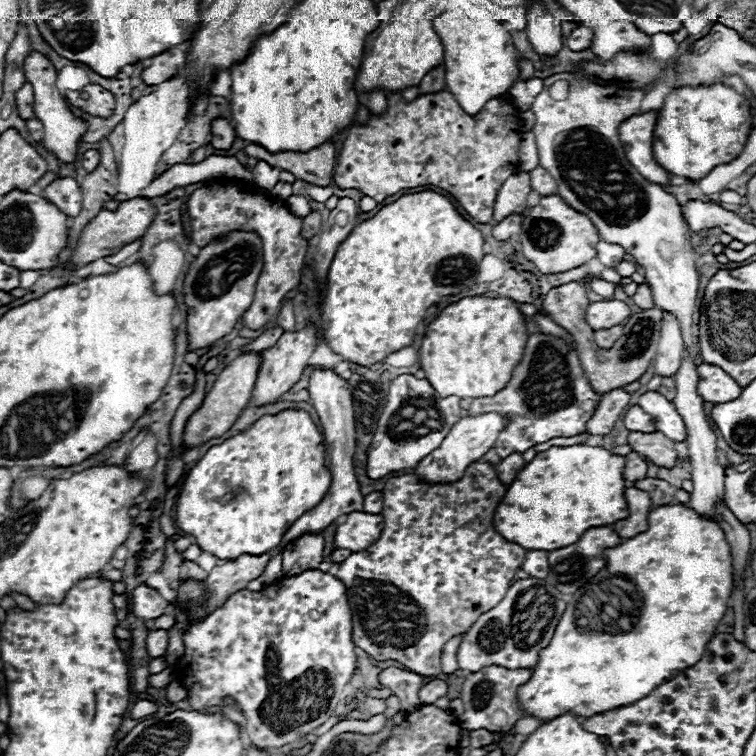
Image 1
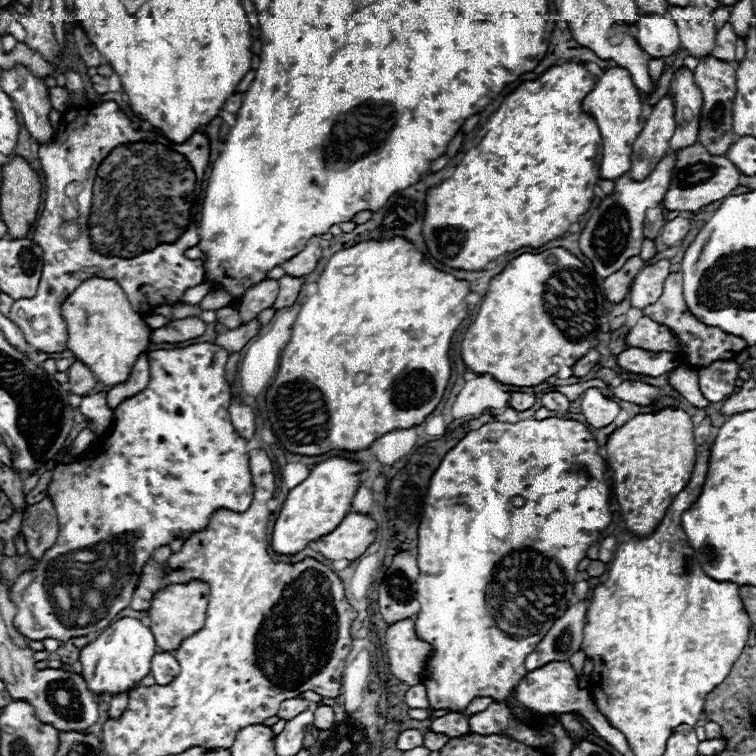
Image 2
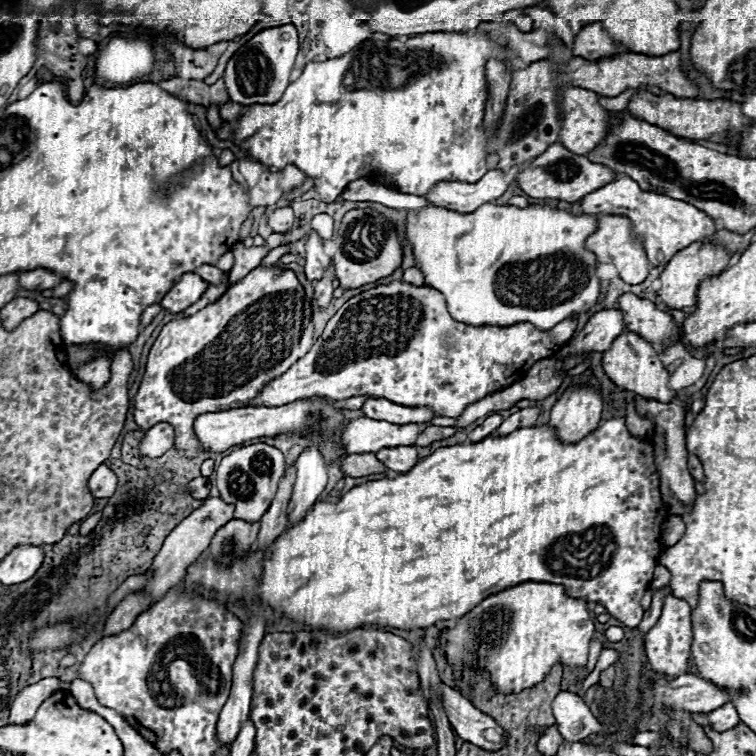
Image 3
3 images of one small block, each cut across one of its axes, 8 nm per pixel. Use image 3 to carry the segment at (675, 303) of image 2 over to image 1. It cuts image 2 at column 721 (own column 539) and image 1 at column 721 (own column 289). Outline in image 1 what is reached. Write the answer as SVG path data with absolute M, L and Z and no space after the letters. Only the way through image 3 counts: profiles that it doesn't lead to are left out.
M700 364L696 370L698 370L696 390L704 402L712 402L712 404L730 402L738 398L738 394L742 392L742 388L718 366Z

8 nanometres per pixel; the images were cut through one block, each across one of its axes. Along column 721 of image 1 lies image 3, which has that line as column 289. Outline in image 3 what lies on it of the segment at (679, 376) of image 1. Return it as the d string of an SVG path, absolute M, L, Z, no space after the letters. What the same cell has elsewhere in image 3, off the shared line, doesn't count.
M292 462L292 464L286 468L284 478L280 480L278 492L276 492L270 508L266 510L266 514L264 514L262 520L260 520L262 526L260 526L260 532L258 532L256 548L266 550L266 548L286 530L286 524L288 524L286 508L288 508L288 502L290 502L290 494L292 494L294 480L296 480L296 466L294 466L294 462Z

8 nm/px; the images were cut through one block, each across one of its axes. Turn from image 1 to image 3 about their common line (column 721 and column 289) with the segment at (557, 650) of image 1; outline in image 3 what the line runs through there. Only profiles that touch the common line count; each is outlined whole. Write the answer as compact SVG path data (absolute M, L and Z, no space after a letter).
M612 418L602 422L588 438L582 438L578 444L566 446L562 444L550 426L534 426L534 428L520 428L504 438L486 436L474 444L458 444L450 448L438 448L428 458L420 460L410 472L400 472L394 478L380 478L370 480L360 486L348 490L336 502L316 502L306 516L296 522L292 528L284 530L274 544L260 552L250 548L246 556L232 558L232 564L226 566L208 554L202 554L194 564L188 566L186 576L182 578L182 588L188 590L192 596L200 596L204 600L216 600L220 606L232 606L234 602L242 602L242 608L248 610L256 600L262 608L272 608L280 618L290 618L292 622L310 626L312 630L324 630L332 636L342 636L352 630L364 628L368 624L378 626L392 626L400 630L418 630L434 626L438 620L452 620L464 616L476 602L482 602L488 594L496 594L506 590L508 586L516 586L526 580L536 582L552 582L566 586L572 598L582 598L586 602L604 604L606 612L612 614L618 622L628 628L636 628L642 620L642 606L640 600L652 580L654 568L658 566L660 556L660 528L668 518L668 510L662 502L660 488L658 488L658 472L654 464L654 448L650 440L634 438L626 430L624 418Z

